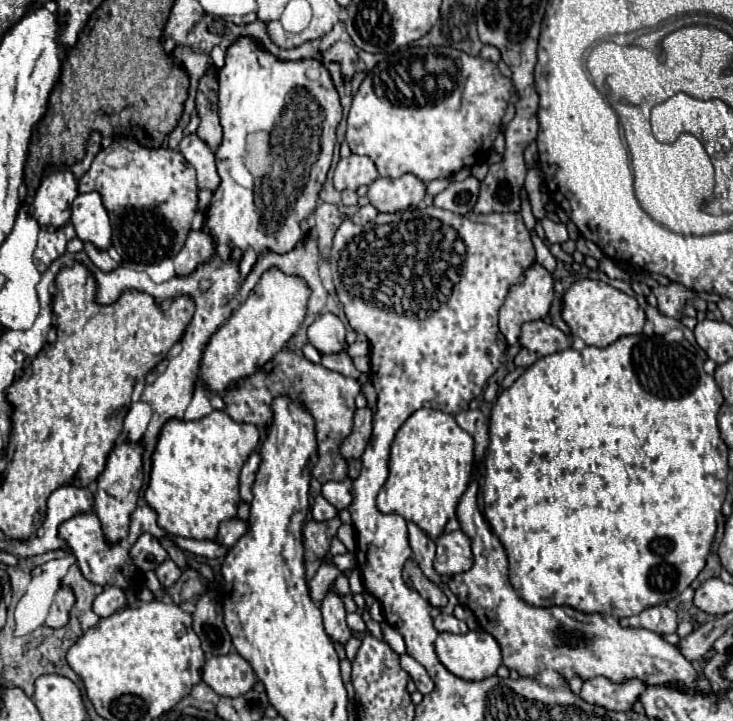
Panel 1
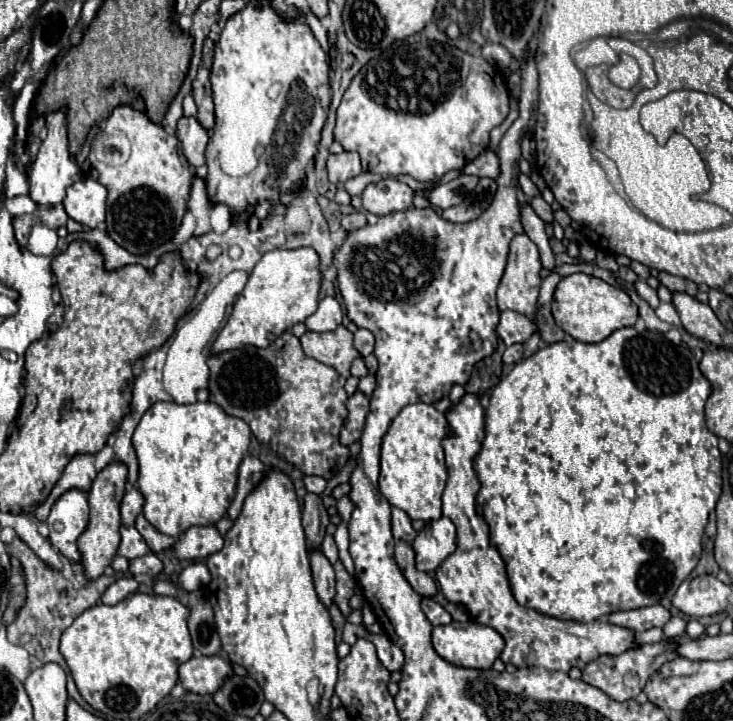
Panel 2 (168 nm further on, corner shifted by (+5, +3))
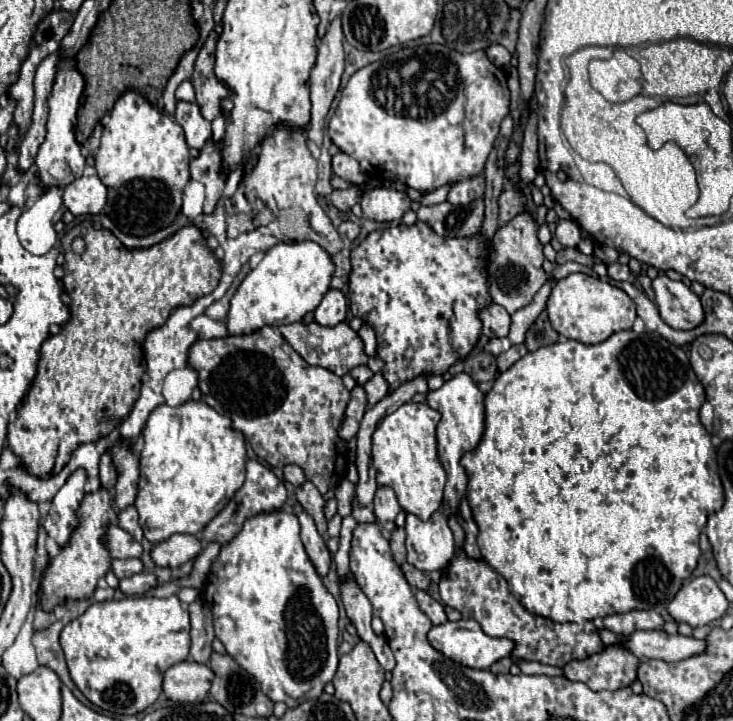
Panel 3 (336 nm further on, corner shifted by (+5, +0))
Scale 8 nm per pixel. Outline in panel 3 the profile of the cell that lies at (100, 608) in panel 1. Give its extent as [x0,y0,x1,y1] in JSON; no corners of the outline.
[120,572,158,596]

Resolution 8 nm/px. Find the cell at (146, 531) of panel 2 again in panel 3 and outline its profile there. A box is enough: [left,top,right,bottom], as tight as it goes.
[118,506,144,542]

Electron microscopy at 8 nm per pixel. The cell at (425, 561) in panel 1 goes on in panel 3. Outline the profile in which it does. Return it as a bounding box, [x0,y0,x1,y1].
[374,486,400,532]

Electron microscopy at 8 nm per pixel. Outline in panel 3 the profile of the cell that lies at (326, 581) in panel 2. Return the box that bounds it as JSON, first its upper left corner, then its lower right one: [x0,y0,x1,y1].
[294,504,330,576]

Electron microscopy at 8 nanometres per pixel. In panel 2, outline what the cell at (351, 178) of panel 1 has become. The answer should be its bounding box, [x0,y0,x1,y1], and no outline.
[326,153,362,185]

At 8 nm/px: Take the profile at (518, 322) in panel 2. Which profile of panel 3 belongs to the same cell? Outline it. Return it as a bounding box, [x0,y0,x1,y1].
[478,304,510,338]

